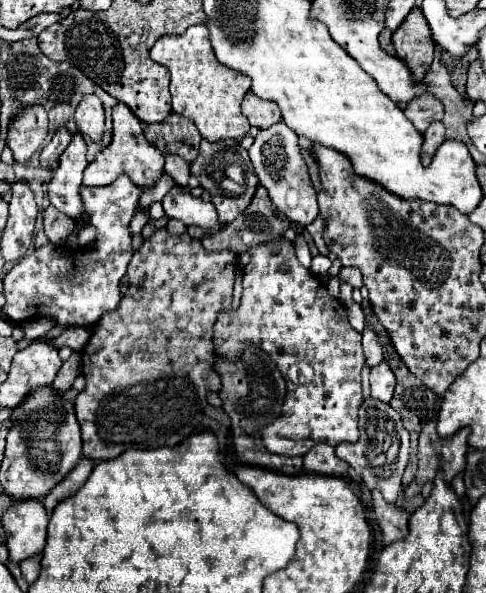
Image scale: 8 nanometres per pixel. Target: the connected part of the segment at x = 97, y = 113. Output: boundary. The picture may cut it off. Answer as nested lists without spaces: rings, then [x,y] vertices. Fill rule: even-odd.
[[[87,94],[77,110],[75,110],[75,122],[81,134],[89,136],[91,140],[99,140],[103,134],[103,106],[101,100],[95,94]]]

